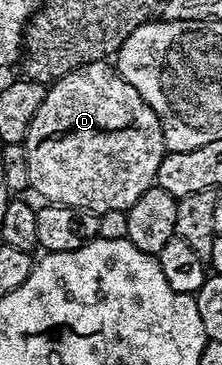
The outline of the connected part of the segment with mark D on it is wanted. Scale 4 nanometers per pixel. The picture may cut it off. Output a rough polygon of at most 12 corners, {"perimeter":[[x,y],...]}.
{"perimeter":[[109,61],[46,90],[25,134],[42,200],[128,211],[167,153]]}

